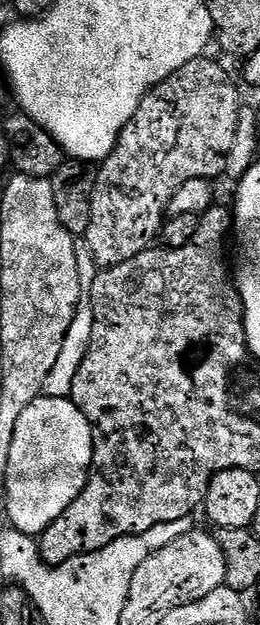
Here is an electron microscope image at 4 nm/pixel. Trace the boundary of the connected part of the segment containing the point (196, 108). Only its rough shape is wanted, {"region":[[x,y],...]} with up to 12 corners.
{"region":[[194,58],[141,100],[98,167],[85,245],[125,264],[173,192],[215,180],[239,90]]}

